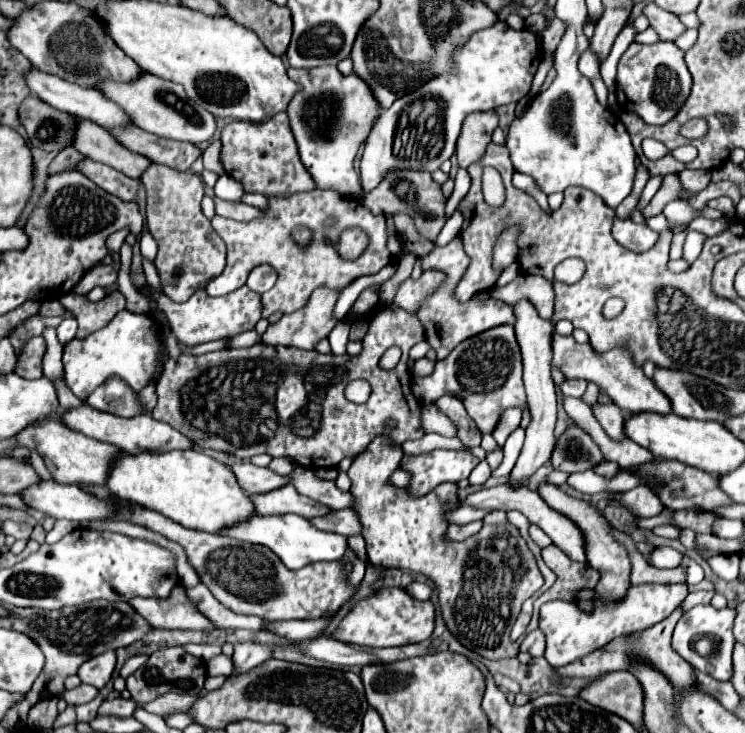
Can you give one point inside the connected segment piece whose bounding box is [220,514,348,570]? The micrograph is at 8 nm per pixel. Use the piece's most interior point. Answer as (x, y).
(298, 543)

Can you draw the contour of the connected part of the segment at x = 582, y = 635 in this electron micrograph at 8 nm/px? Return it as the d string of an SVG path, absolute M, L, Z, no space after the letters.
M640 584L630 586L627 595L616 602L594 602L592 612L584 612L576 602L552 600L540 608L540 630L546 634L544 658L550 666L576 662L588 652L606 646L613 639L644 630L664 620L686 598L686 584Z

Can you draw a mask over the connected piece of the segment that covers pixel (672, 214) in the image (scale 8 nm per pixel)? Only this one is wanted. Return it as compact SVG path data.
M678 200L678 202L672 202L664 208L664 216L668 218L668 222L672 226L688 226L692 220L696 218L710 218L710 220L718 220L722 218L722 214L718 210L712 210L712 208L702 208L702 210L694 210L690 206L690 202L686 200Z

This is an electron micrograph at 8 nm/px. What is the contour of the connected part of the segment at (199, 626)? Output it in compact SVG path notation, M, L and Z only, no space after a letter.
M176 586L168 600L130 600L130 604L154 626L166 630L202 630L210 632L216 626L188 598L184 586Z

